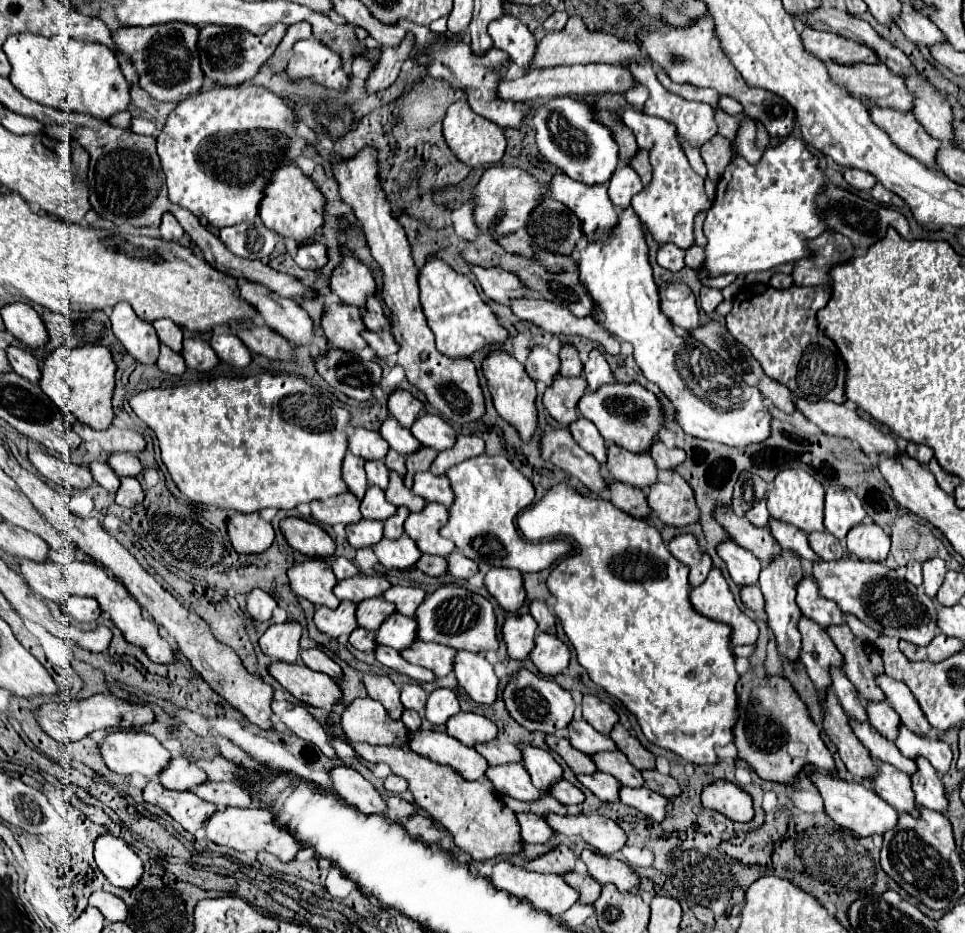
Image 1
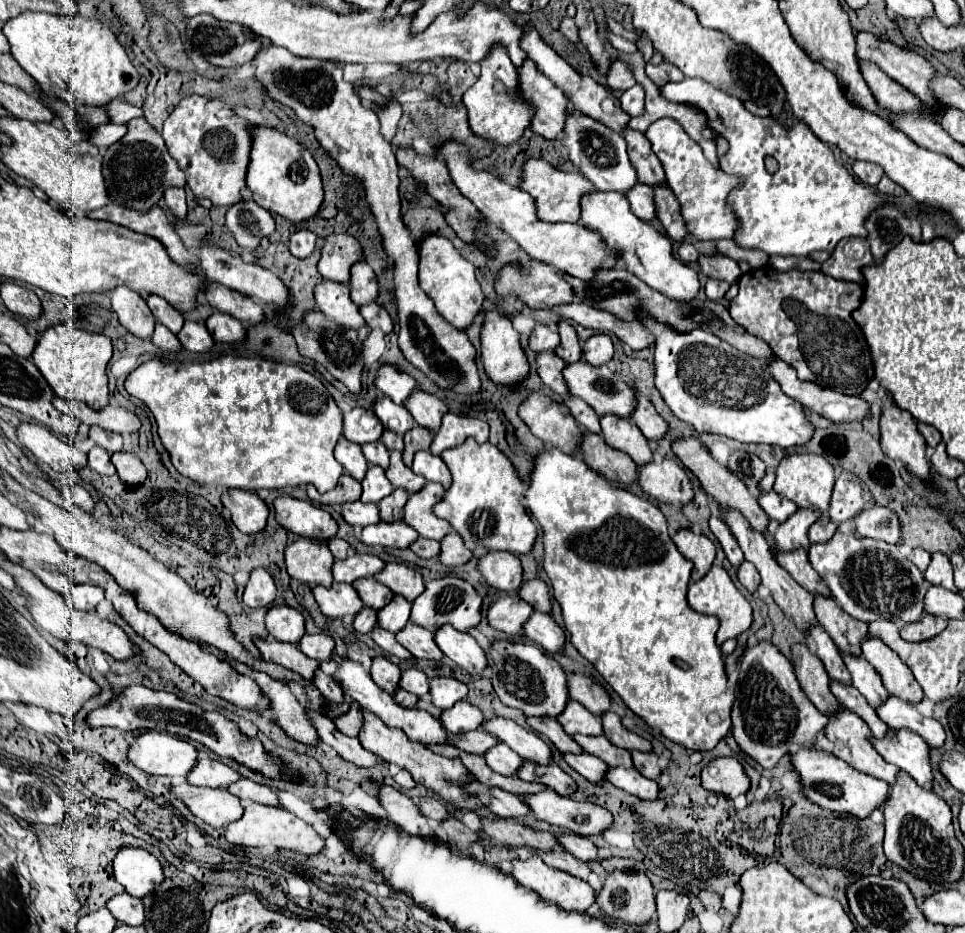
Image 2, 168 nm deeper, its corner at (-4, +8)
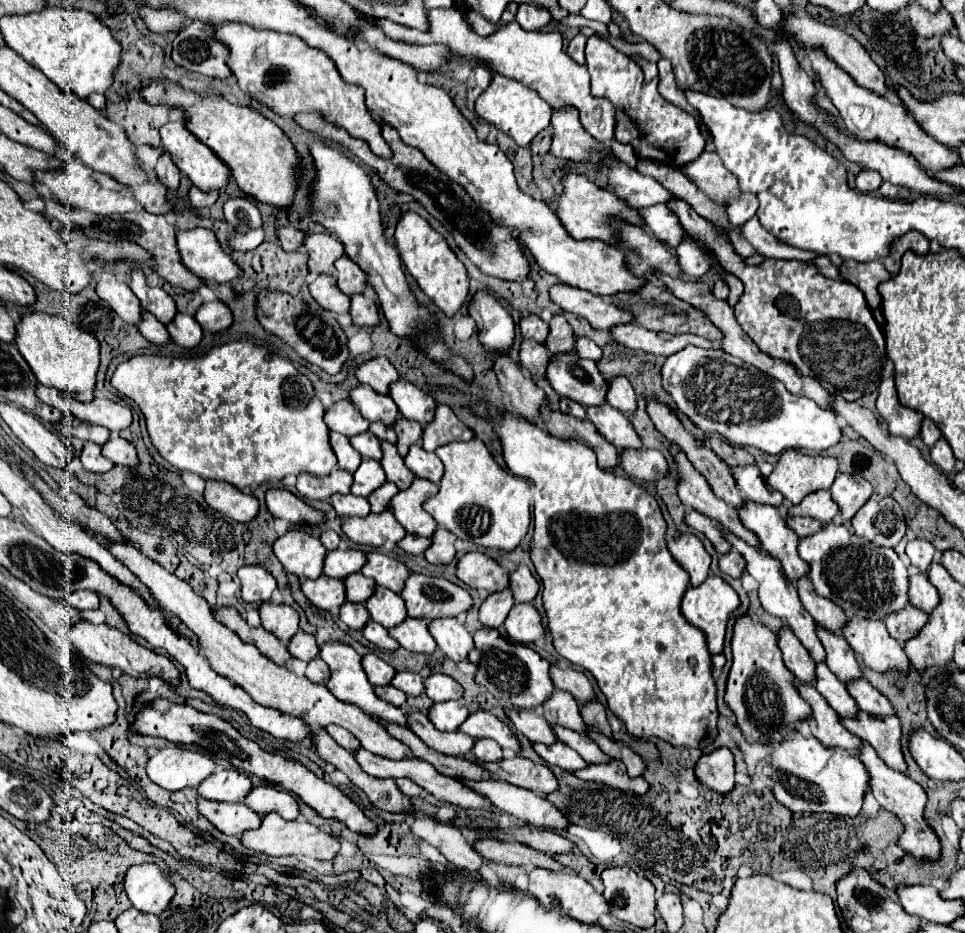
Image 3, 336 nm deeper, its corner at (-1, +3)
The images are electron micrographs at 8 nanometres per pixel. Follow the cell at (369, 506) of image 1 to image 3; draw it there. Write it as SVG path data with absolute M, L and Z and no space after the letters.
M362 460L360 468L354 474L354 484L352 484L352 494L354 496L370 496L374 490L378 490L386 482L386 474L376 460Z

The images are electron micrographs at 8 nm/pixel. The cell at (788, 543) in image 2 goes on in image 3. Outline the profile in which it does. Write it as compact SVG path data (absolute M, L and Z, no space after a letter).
M826 490L812 492L800 504L788 508L788 516L792 516L792 518L808 516L808 518L816 518L820 522L830 522L836 514L838 514L838 508L836 508L836 504L832 504L830 492L826 492Z

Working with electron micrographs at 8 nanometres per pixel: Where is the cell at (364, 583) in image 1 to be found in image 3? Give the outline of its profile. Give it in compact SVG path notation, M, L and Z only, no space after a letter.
M336 550L330 552L324 560L324 574L330 578L344 580L350 574L356 574L366 564L366 554L360 550Z

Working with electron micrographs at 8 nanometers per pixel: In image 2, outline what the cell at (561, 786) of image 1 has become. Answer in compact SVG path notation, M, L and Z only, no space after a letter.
M523 761L523 767L519 769L517 777L523 779L523 781L535 781L535 783L547 785L549 789L553 789L559 795L571 795L571 793L577 791L575 781L555 763L539 765L539 763Z

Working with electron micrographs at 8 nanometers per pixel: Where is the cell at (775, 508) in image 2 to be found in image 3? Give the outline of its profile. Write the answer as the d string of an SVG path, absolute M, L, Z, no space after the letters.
M748 466L748 468L736 468L734 470L734 478L736 478L736 484L740 488L742 494L746 494L746 498L750 502L756 502L756 504L768 504L768 506L782 506L784 502L784 496L780 496L780 492L768 488L766 480L762 478L758 466Z

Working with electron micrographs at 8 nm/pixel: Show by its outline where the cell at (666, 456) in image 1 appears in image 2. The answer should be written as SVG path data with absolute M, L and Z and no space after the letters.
M637 393L637 401L635 401L631 419L635 421L635 425L641 429L641 433L649 441L659 441L667 435L667 423L657 415L653 403L641 393Z

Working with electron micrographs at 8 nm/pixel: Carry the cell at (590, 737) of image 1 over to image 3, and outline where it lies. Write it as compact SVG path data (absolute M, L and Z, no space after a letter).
M554 690L554 694L548 698L548 702L544 702L544 718L548 720L550 726L564 726L570 728L578 734L586 734L588 726L584 724L582 716L580 716L580 706L578 702L572 698L572 694L562 692L562 690Z

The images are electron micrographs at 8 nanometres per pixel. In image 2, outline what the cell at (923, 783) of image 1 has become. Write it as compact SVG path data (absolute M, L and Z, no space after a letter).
M889 729L883 739L871 737L871 743L875 743L875 749L887 763L897 765L901 771L909 773L921 787L931 789L933 775L929 765L927 743L919 735L907 729Z

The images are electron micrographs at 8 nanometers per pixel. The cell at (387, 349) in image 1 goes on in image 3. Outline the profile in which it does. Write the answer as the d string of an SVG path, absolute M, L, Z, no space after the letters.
M362 294L362 296L352 296L352 306L350 306L350 316L352 322L356 326L366 326L366 328L374 328L380 322L378 316L378 308L376 302L370 294Z

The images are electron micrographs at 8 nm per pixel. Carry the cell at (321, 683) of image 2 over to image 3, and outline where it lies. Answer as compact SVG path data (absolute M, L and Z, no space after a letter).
M316 658L316 660L308 662L308 668L306 668L306 678L308 680L312 680L316 684L326 684L328 676L330 676L330 672L328 672L328 666L324 664L322 658Z

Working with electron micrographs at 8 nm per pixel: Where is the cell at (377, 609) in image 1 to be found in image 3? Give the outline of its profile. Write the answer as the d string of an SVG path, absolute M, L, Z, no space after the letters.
M358 572L356 576L348 576L344 584L346 584L346 600L358 604L366 604L366 600L374 594L376 588L376 582L372 578L366 578L362 572Z

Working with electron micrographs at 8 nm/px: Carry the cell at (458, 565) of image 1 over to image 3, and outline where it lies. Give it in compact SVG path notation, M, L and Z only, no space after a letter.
M438 528L438 532L434 532L432 536L432 546L424 554L426 560L430 564L450 564L456 554L454 542L456 542L456 536L452 536L452 532Z

